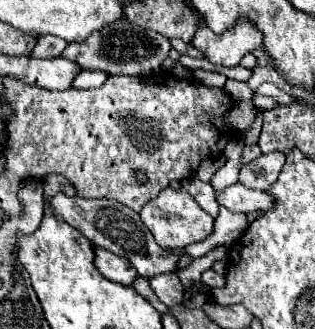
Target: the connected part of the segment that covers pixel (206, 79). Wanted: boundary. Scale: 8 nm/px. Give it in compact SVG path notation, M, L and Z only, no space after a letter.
M196 69L194 71L194 77L196 81L200 81L200 85L206 85L206 87L216 87L216 89L222 89L224 83L226 83L226 75L222 73L212 73L212 71L202 71L202 69Z

